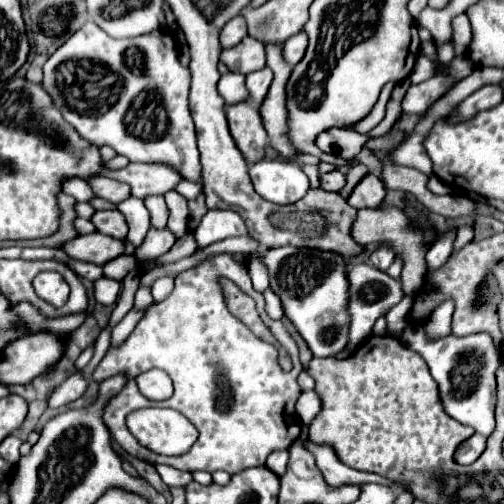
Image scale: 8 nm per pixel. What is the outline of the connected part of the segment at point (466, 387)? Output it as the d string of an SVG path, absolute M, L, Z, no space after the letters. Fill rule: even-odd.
M427 332L410 333L410 344L406 344L412 350L423 356L427 362L431 376L439 384L441 400L447 410L447 414L461 424L473 426L475 432L489 436L495 430L495 370L501 364L501 352L495 346L493 338L485 332L479 334L469 334L469 336L453 336L447 334L437 340L429 340ZM423 345L423 350L418 351L417 346Z

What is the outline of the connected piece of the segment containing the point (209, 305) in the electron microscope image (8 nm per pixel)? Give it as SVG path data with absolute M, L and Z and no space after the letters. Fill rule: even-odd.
M231 254L213 256L201 266L179 274L175 278L175 290L163 302L155 302L121 348L111 346L93 372L93 380L107 380L117 374L127 376L125 388L109 402L103 418L115 442L127 454L151 466L167 464L183 472L225 470L229 474L237 474L251 466L263 466L271 452L289 448L301 434L301 420L295 410L295 402L301 396L301 388L297 384L297 376L301 372L299 348L295 368L291 372L283 372L277 362L277 348L259 340L227 310L219 284L221 276L235 282L257 302L257 312L273 330L275 338L291 338L281 320L271 320L267 316L263 296L253 288L245 264L237 262ZM151 368L165 370L171 376L175 386L171 398L151 402L139 392L135 378ZM147 406L179 410L195 424L199 440L187 454L177 458L159 456L139 446L139 442L133 442L133 434L127 430L125 418L129 412Z

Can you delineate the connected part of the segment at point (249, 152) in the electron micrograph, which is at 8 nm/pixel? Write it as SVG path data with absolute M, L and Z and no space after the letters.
M247 102L227 106L227 120L229 120L229 130L231 136L245 156L247 164L257 164L259 160L265 158L265 148L267 148L267 134L261 122L261 116L255 108L251 108Z

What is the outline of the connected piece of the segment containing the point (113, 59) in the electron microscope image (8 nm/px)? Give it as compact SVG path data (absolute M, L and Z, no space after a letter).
M95 22L79 28L47 62L43 88L61 110L63 118L91 144L111 146L131 162L159 162L177 170L185 180L201 180L197 136L189 112L189 68L181 66L175 40L169 32L151 32L139 38L117 40L99 30Z

